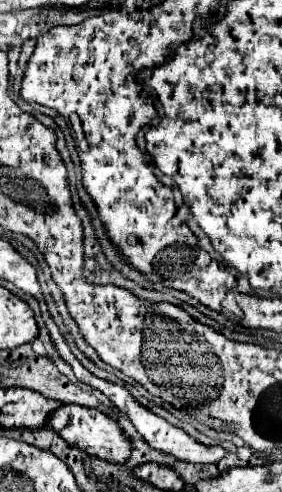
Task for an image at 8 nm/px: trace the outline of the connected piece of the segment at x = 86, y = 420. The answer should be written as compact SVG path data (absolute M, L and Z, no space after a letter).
M76 404L60 406L48 420L48 426L54 428L68 444L88 452L90 456L108 460L112 464L124 464L132 454L132 440L122 432L120 424L116 420L112 420L110 416L106 416L98 410L86 408L86 406L76 406Z

